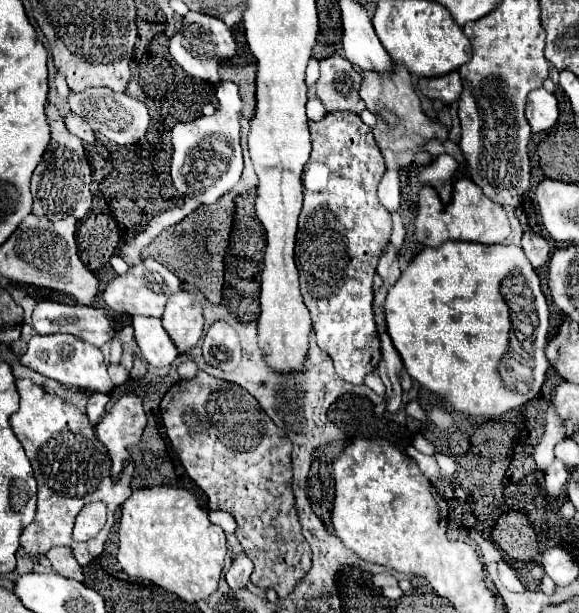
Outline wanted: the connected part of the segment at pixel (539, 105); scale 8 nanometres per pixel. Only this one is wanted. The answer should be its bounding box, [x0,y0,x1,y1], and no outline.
[525,87,559,133]

